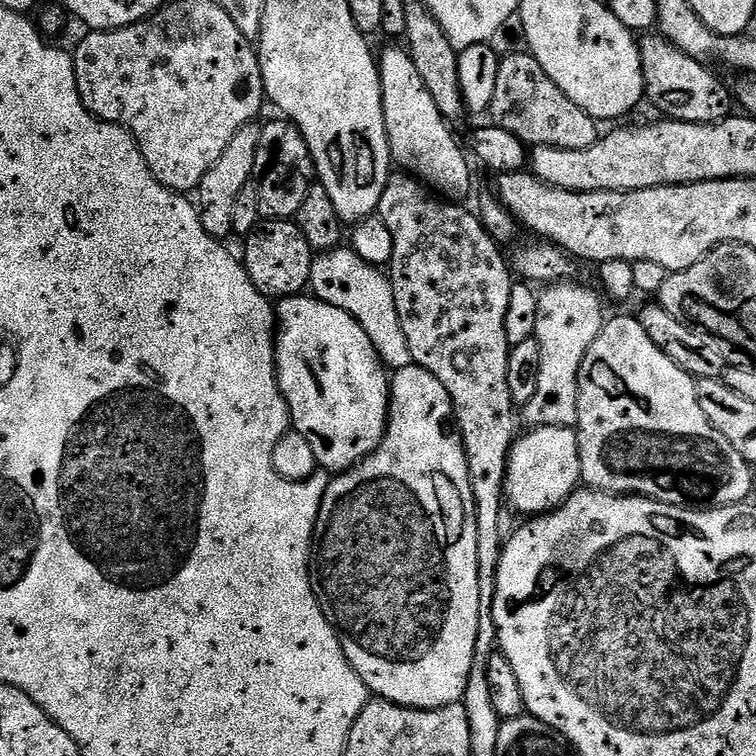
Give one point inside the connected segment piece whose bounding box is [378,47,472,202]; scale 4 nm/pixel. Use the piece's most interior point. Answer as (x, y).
(422, 146)

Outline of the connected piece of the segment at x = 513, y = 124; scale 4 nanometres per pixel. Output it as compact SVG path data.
M527 50L512 52L501 59L498 78L494 82L494 94L490 109L491 123L502 130L510 130L514 138L537 148L561 148L562 150L582 150L594 146L602 132L582 106L574 106L558 86L542 70L542 66Z

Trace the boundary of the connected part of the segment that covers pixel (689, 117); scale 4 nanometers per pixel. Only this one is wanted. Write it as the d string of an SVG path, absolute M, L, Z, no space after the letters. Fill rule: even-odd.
M644 34L639 37L638 43L640 45L640 57L642 58L642 74L644 75L644 94L647 103L652 103L654 107L660 111L667 119L670 120L681 120L682 122L694 122L695 124L717 124L719 120L727 120L729 116L733 115L734 112L734 96L728 93L728 88L711 72L709 65L702 60L696 60L690 54L686 54L678 46L674 46L665 36L659 34Z

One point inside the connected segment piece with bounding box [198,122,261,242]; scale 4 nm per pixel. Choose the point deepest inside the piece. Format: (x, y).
(220, 186)

